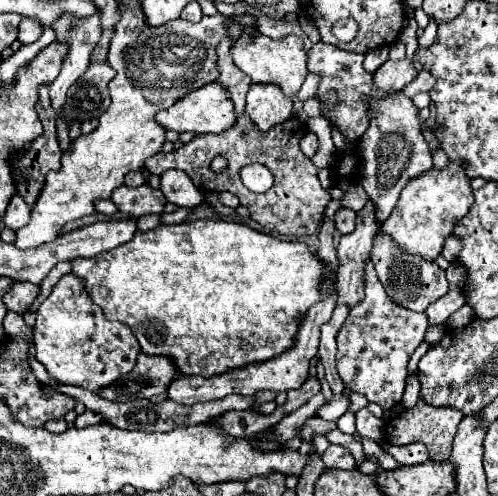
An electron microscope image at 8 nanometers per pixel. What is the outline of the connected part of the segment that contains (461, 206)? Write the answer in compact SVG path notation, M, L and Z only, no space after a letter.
M449 160L445 168L429 168L429 172L421 172L421 176L415 176L405 184L393 214L383 222L381 232L389 234L405 252L435 260L443 250L445 238L471 206L473 190L471 178L465 174L465 164L453 164Z

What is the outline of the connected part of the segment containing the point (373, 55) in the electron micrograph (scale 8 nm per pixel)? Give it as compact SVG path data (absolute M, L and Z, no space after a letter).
M387 46L367 52L367 54L365 54L365 62L363 62L365 70L367 70L369 74L373 74L373 72L383 64L383 62L387 62L387 58L389 58L387 54L389 54L389 48L387 48Z

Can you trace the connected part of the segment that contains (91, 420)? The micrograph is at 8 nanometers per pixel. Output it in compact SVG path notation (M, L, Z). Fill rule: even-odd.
M85 410L81 416L77 416L75 426L77 426L77 428L85 428L85 426L91 426L91 424L97 424L97 422L105 422L103 416L99 416L99 414L91 412L91 410Z

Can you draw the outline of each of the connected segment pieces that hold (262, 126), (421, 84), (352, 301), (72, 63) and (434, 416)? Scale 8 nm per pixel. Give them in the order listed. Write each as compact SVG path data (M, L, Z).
M251 84L245 114L257 122L259 130L269 130L293 116L293 100L281 94L275 84Z
M423 68L423 70L417 74L417 78L403 88L403 94L409 96L409 98L413 98L415 94L419 94L419 92L423 92L423 90L429 92L429 90L433 88L433 84L435 84L435 80L433 80L431 72L429 72L427 68Z
M371 202L357 212L357 228L351 234L341 236L337 246L339 268L337 268L337 304L349 304L353 308L365 296L365 264L377 232L375 208Z
M97 12L95 16L89 16L89 18L75 18L75 16L71 16L71 14L65 14L65 16L61 16L61 18L53 24L53 28L55 28L55 32L57 32L57 40L63 40L63 42L69 44L69 54L67 54L67 58L65 58L65 62L63 62L63 68L61 68L59 76L55 78L55 82L49 86L51 106L53 106L55 114L57 114L57 140L59 140L61 152L67 152L73 142L71 142L71 138L69 138L69 124L65 122L65 116L61 116L61 106L63 106L65 100L67 100L67 90L69 90L69 86L89 68L89 56L91 56L95 44L99 42L99 38L101 38L101 16L99 16L99 12Z
M423 400L417 402L417 406L413 406L411 410L403 410L397 418L387 420L385 424L385 440L389 444L397 444L397 446L405 446L411 442L423 442L429 448L431 460L435 462L443 462L449 458L451 446L453 446L453 438L457 432L457 424L461 422L463 414L455 408L435 408L425 404Z

